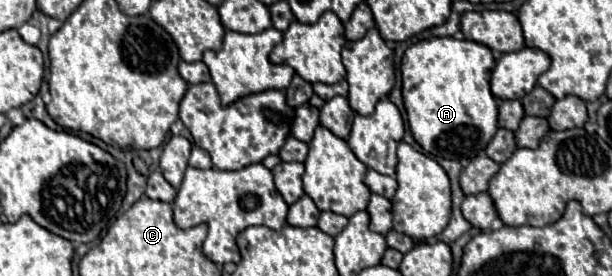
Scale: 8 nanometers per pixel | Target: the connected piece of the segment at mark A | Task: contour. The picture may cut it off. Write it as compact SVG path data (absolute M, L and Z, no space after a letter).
M429 38L409 46L401 60L401 94L407 110L407 122L415 142L435 158L475 158L485 154L485 146L497 132L497 100L491 94L489 78L495 58L483 44L455 38Z

